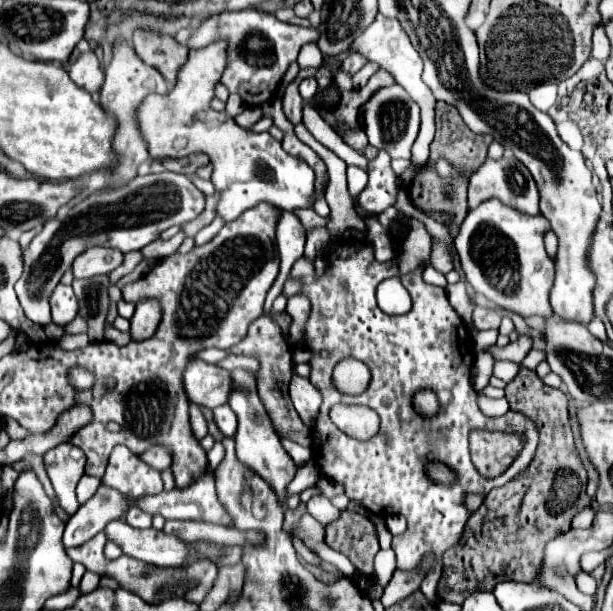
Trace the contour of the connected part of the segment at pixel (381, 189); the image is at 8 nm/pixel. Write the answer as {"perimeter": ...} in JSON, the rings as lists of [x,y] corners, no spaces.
{"perimeter":[[[379,152],[375,160],[371,160],[369,182],[357,196],[357,204],[367,214],[381,214],[383,210],[393,206],[396,201],[398,188],[397,176],[389,168],[389,154]]]}

